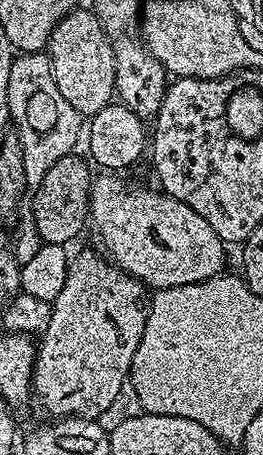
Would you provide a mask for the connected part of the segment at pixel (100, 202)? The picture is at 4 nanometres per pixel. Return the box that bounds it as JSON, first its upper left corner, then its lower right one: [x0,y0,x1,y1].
[89,174,225,290]

